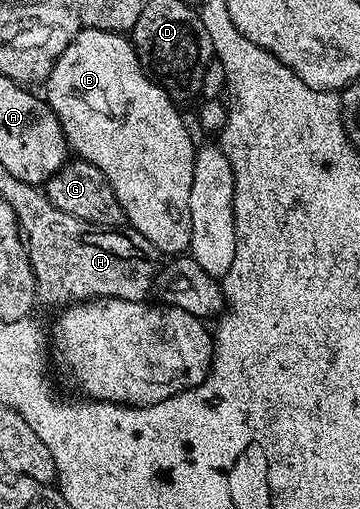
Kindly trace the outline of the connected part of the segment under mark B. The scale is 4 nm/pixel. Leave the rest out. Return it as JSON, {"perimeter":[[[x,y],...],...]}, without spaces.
{"perimeter":[[[82,28],[51,68],[43,89],[43,97],[59,120],[70,151],[103,172],[123,208],[126,223],[162,255],[184,255],[191,240],[189,203],[195,143],[177,111],[178,103],[146,74],[132,41],[125,34]]]}

